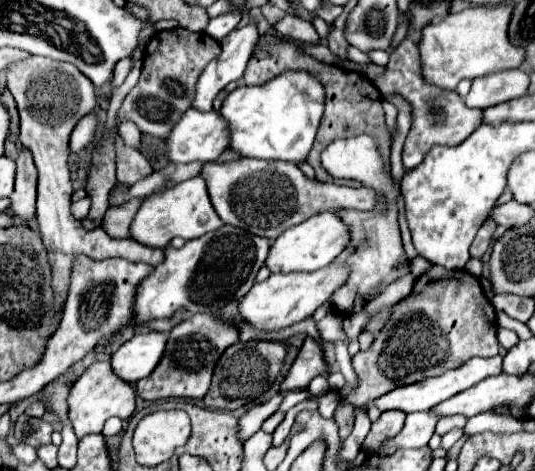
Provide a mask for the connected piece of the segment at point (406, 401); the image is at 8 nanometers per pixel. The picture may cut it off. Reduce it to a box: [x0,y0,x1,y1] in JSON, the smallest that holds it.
[373,356,501,414]

